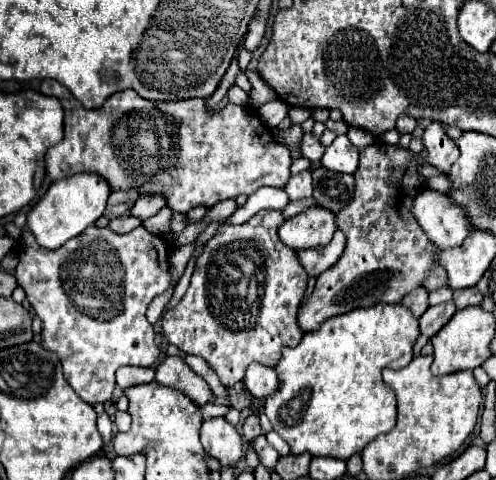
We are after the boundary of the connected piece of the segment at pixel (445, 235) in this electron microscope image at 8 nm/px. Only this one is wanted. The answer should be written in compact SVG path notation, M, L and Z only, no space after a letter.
M426 190L416 196L412 216L418 220L428 240L438 248L458 246L470 232L474 232L464 210L448 196L434 190Z

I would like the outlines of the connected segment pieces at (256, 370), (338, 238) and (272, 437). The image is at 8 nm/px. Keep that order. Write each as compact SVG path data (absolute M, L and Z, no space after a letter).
M252 364L248 366L246 370L246 376L244 376L244 386L246 390L254 396L254 398L260 398L264 400L268 394L272 394L278 386L278 376L276 376L276 370L274 368L266 368L262 364Z
M336 230L334 238L328 246L300 250L298 258L310 276L320 276L324 270L328 270L330 266L334 266L338 262L342 252L344 252L344 234L340 234L340 230Z
M268 432L266 438L268 438L268 442L280 452L280 456L288 456L288 454L290 454L290 448L288 448L288 444L280 438L280 434L276 434L276 432Z

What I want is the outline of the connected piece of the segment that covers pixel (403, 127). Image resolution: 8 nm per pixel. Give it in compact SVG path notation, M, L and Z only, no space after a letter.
M402 114L402 116L396 120L396 130L398 130L400 134L412 134L414 128L416 128L416 120L414 120L412 116Z

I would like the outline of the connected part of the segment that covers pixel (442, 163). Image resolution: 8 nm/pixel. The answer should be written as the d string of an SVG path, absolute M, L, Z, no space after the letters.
M432 122L424 134L422 134L422 144L426 148L426 160L440 172L448 172L450 166L458 158L458 148L452 138L448 138L438 122Z

